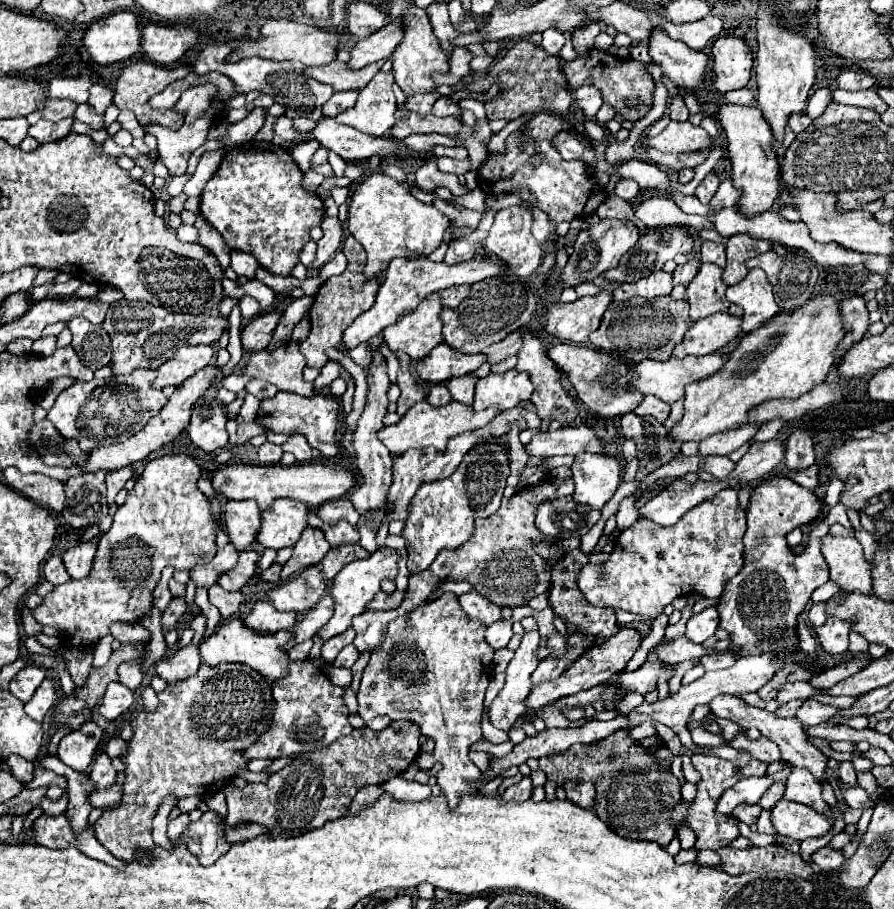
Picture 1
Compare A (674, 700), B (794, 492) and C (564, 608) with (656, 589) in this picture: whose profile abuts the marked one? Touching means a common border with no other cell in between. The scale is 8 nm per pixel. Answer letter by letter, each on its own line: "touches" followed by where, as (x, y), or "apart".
A: apart
B: touches (743, 554)
C: touches (583, 596)

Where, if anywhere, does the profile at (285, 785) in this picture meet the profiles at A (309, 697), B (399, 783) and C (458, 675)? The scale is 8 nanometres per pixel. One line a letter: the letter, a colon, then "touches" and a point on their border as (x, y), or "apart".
A: touches (328, 745)
B: touches (391, 778)
C: touches (409, 720)

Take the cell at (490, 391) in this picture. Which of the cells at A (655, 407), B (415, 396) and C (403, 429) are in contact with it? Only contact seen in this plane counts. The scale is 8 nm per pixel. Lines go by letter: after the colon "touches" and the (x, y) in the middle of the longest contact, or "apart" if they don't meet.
A: apart
B: apart
C: touches (485, 408)

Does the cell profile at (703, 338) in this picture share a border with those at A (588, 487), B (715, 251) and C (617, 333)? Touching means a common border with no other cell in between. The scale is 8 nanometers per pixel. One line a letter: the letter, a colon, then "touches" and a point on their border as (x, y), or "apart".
A: apart
B: apart
C: touches (682, 339)

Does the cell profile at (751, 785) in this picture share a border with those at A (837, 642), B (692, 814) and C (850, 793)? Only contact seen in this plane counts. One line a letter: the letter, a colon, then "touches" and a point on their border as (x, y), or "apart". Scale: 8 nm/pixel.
A: apart
B: touches (730, 787)
C: apart

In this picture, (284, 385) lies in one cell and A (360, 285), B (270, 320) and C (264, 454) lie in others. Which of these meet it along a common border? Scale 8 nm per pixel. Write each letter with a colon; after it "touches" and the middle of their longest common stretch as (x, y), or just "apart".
A: touches (303, 354)
B: touches (255, 349)
C: apart

